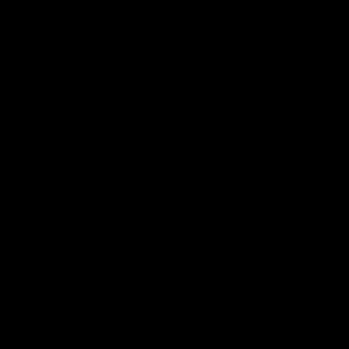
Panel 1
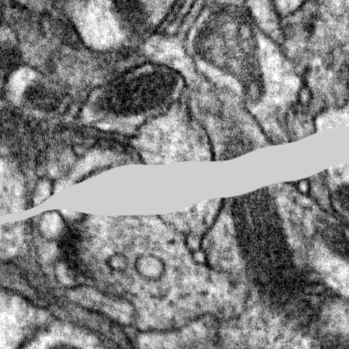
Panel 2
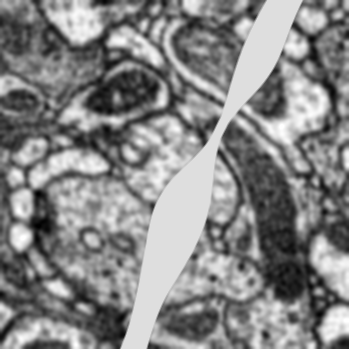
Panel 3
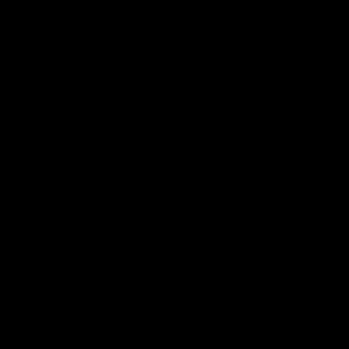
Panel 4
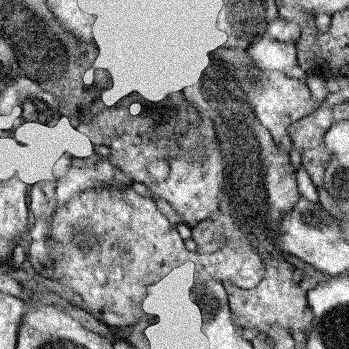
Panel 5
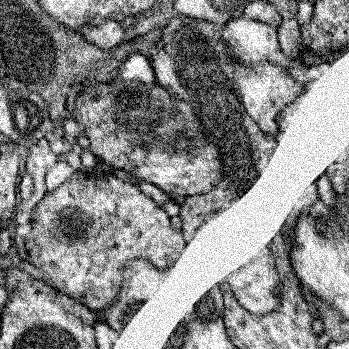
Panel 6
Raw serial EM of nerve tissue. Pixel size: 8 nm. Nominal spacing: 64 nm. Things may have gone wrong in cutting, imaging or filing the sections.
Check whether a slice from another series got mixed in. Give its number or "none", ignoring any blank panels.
none

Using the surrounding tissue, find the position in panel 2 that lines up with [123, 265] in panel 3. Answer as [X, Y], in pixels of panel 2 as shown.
[145, 289]

